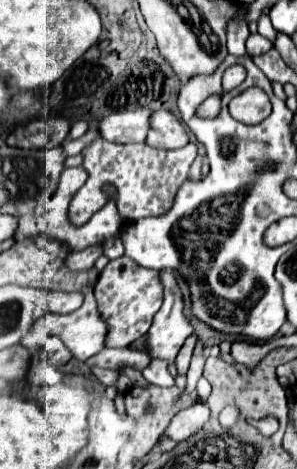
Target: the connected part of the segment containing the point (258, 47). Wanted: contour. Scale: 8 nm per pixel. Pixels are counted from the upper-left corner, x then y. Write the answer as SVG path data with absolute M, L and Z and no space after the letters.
M254 33L254 35L250 35L250 37L246 39L246 53L248 53L250 57L262 55L262 53L266 53L266 51L270 51L270 49L272 49L272 43L270 43L268 39L264 39L260 33Z

